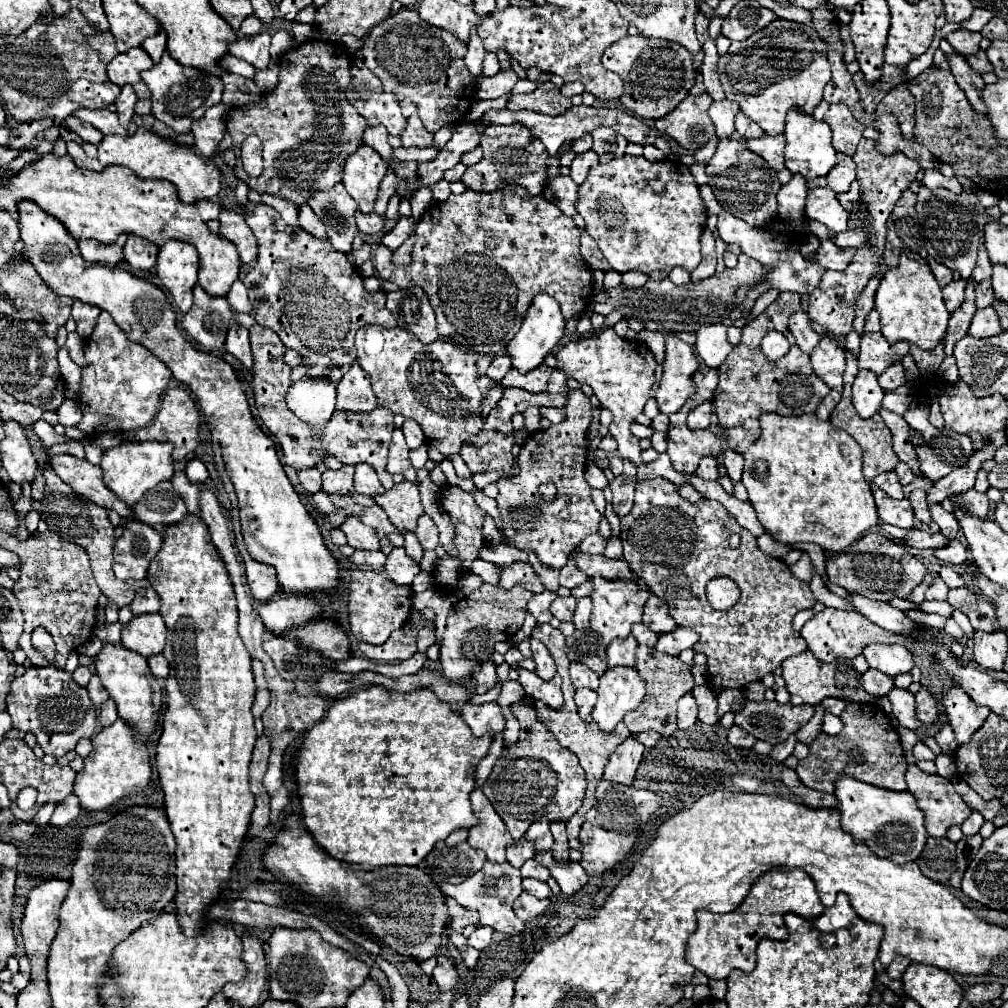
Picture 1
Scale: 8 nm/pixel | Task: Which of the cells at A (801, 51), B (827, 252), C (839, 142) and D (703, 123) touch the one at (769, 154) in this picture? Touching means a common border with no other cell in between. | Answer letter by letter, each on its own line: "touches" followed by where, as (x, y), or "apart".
A: touches (773, 135)
B: apart
C: apart
D: apart

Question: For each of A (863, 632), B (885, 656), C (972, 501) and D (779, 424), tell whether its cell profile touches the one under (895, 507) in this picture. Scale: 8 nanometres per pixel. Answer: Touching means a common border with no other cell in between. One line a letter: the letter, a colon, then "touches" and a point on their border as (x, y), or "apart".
A: apart
B: apart
C: apart
D: touches (874, 502)

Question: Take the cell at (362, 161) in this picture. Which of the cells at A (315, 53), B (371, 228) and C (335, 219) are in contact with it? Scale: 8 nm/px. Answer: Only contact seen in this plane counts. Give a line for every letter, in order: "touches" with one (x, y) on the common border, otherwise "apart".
A: touches (346, 158)
B: touches (365, 212)
C: touches (350, 195)

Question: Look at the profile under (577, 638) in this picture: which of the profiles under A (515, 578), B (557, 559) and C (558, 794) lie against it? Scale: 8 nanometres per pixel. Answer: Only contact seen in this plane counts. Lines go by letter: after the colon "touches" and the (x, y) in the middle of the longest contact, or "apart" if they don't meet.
A: apart
B: apart
C: apart

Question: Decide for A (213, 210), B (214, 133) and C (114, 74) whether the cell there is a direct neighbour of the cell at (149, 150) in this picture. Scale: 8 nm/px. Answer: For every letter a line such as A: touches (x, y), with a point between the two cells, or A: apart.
A: touches (204, 199)
B: touches (199, 153)
C: apart

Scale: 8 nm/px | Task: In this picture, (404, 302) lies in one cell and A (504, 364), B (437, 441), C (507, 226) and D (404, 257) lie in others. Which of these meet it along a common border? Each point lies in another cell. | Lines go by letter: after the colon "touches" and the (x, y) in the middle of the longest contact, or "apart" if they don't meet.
A: apart
B: touches (415, 336)
C: touches (429, 303)
D: apart

